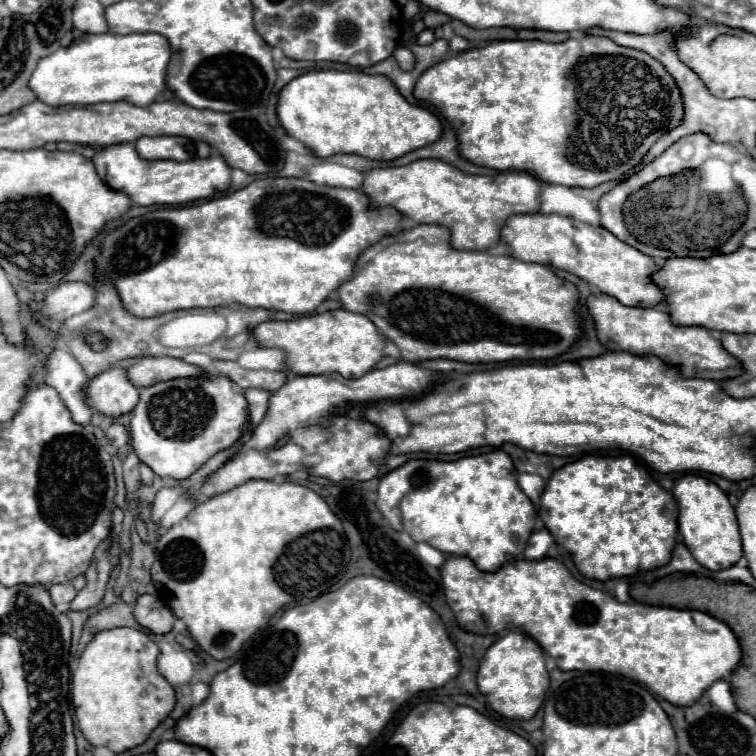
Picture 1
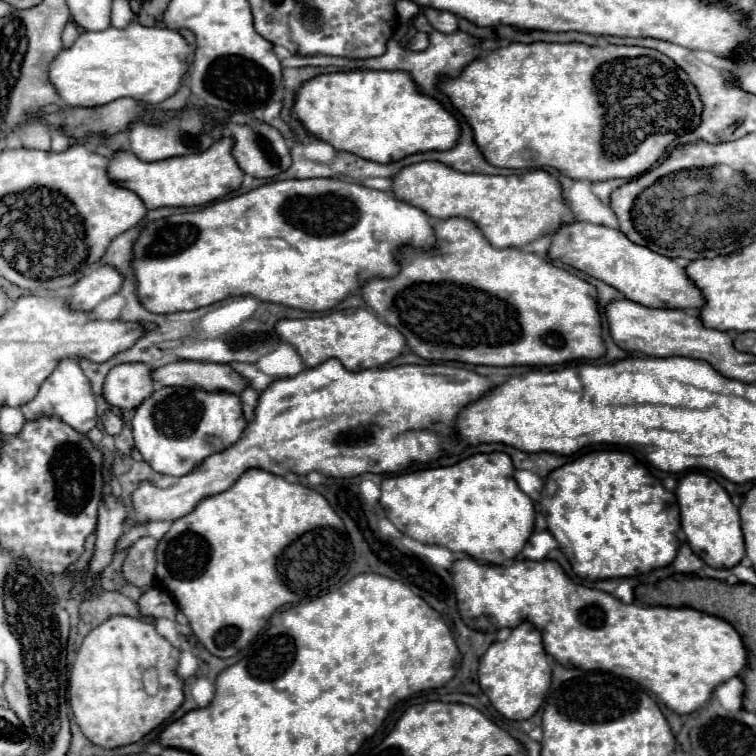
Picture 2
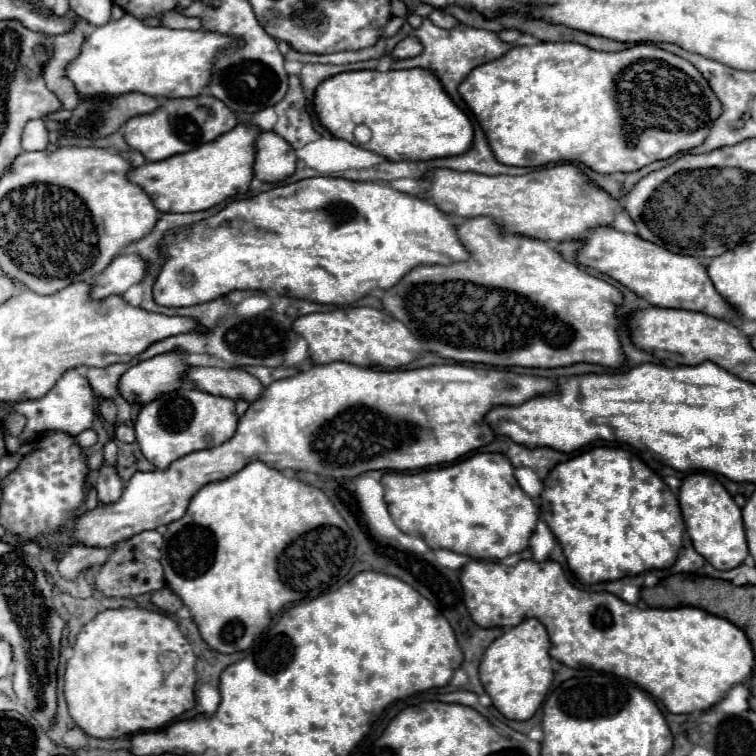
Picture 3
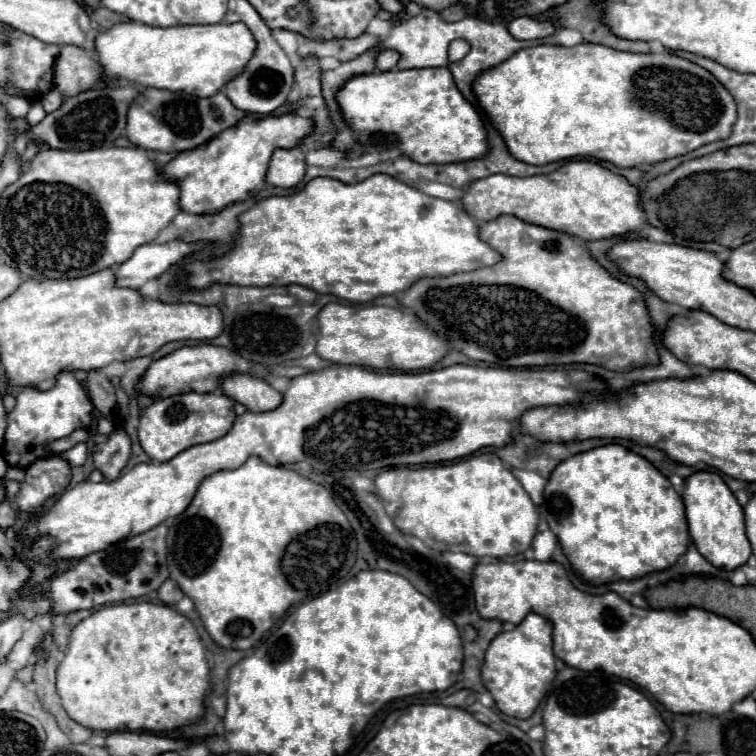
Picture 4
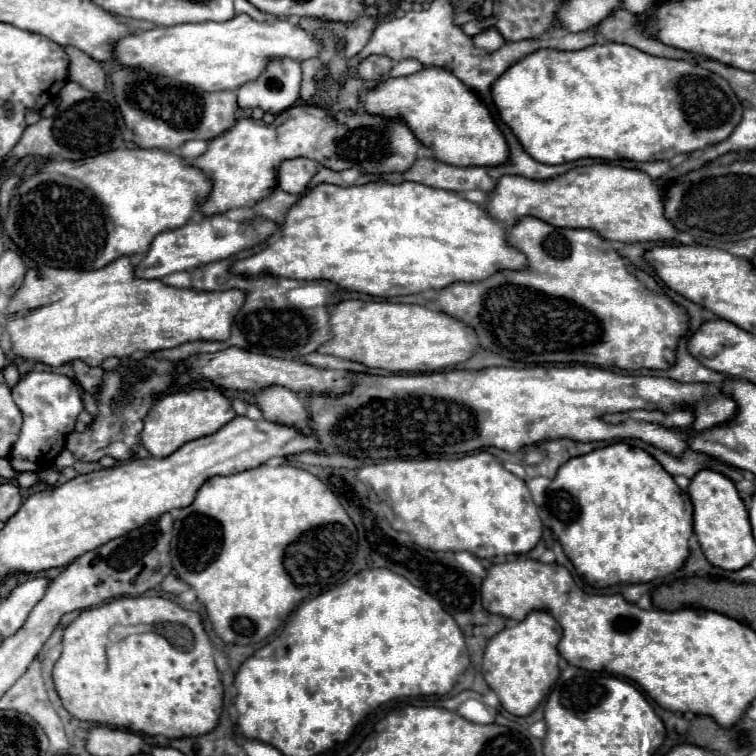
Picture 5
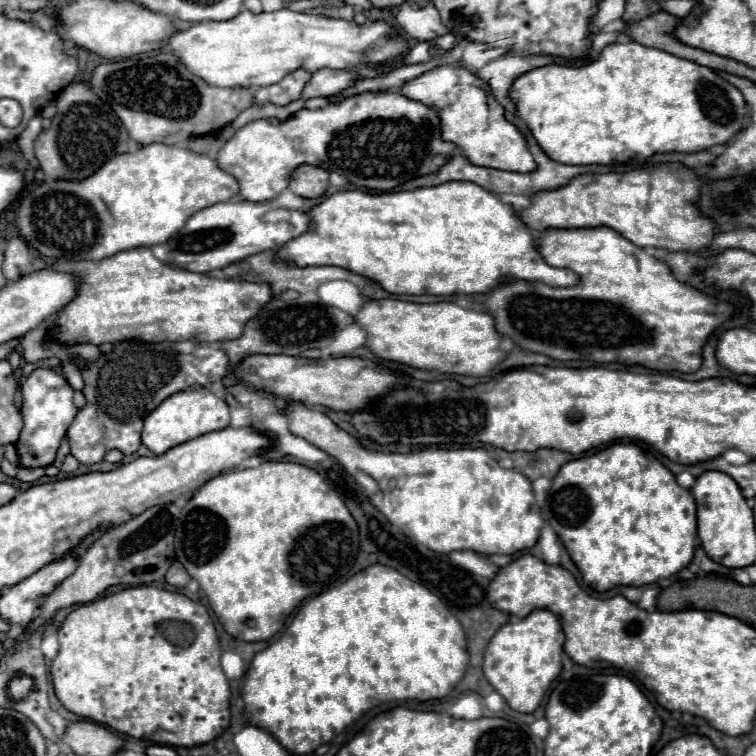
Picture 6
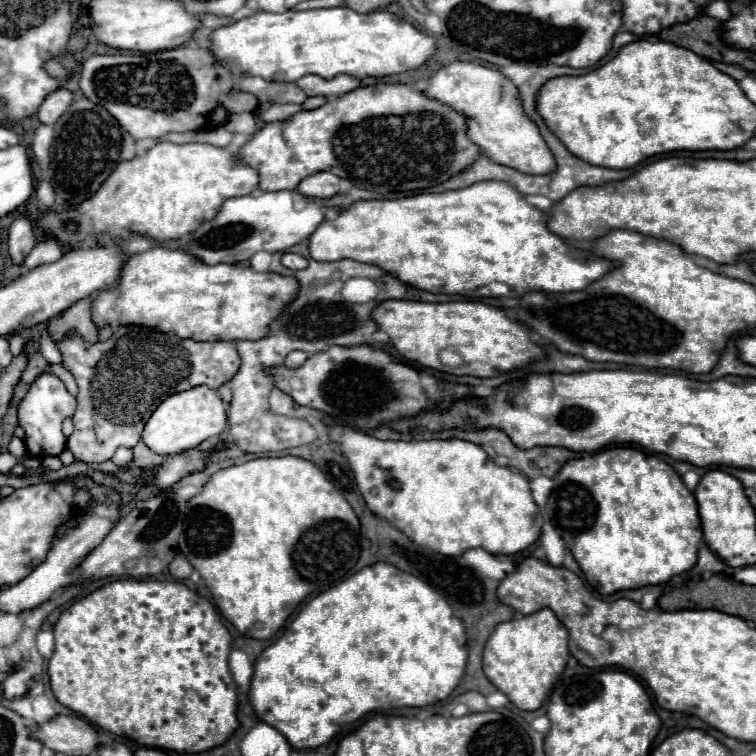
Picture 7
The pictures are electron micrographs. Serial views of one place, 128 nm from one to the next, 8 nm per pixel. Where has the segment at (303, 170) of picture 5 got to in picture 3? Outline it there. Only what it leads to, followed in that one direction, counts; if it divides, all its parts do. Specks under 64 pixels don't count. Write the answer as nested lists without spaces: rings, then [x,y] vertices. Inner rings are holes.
[[[272,130],[260,132],[254,142],[254,176],[262,182],[280,182],[294,170],[294,148]]]

